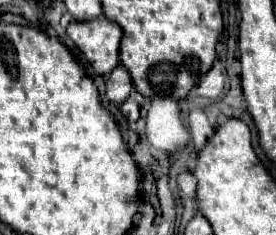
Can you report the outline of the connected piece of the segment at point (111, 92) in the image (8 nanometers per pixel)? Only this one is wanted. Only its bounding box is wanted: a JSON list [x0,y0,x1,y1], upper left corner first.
[106,65,134,103]

